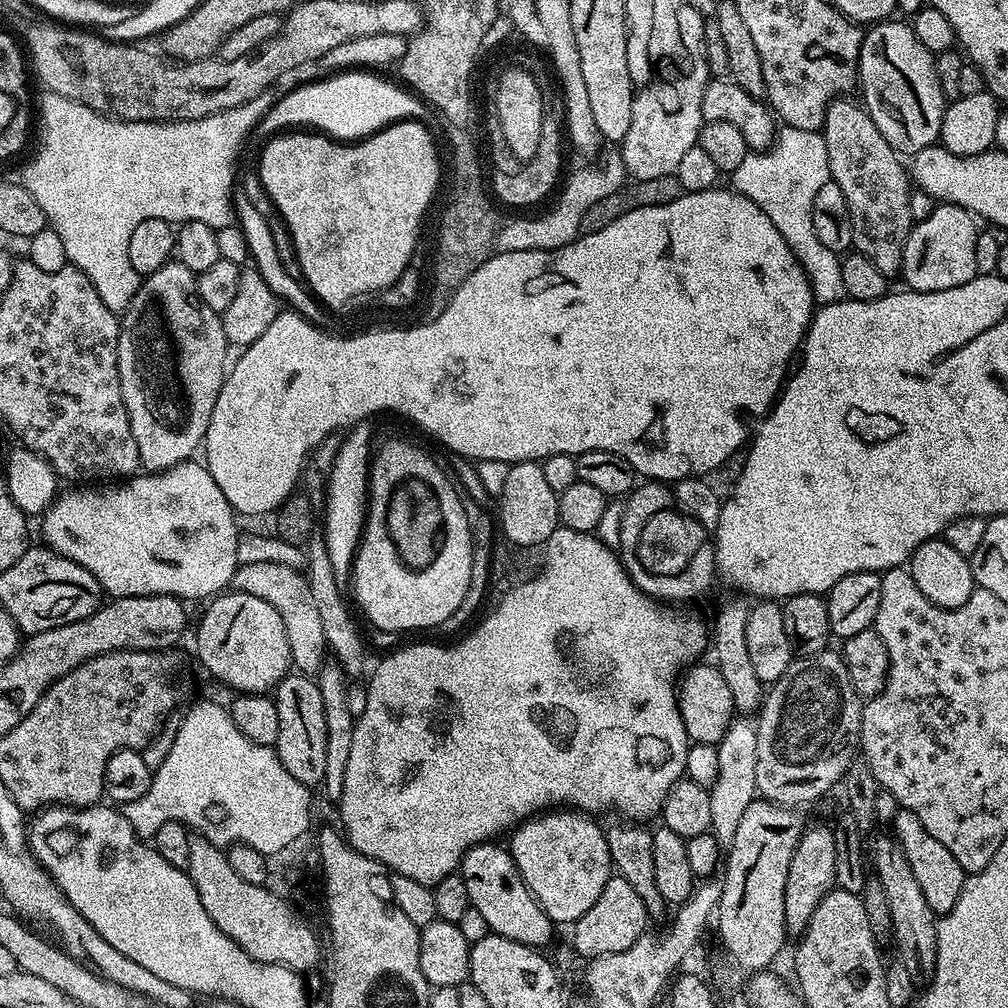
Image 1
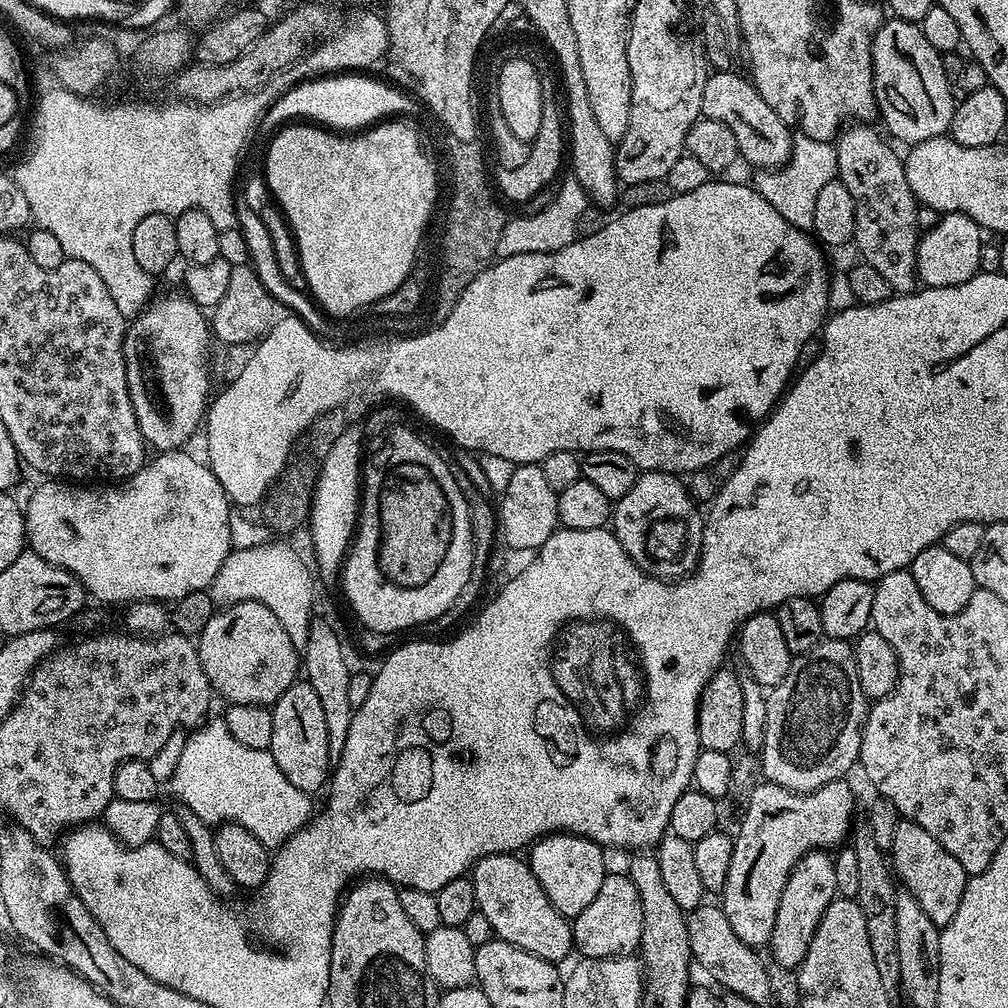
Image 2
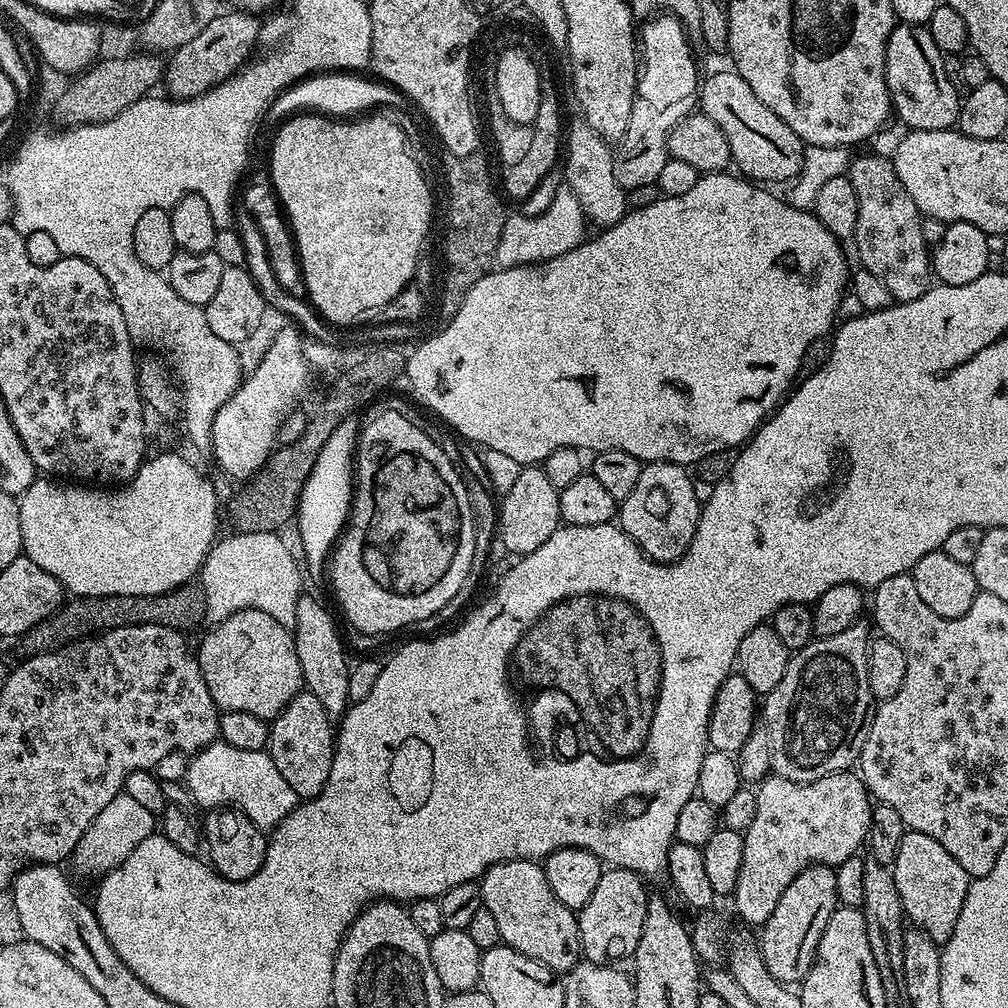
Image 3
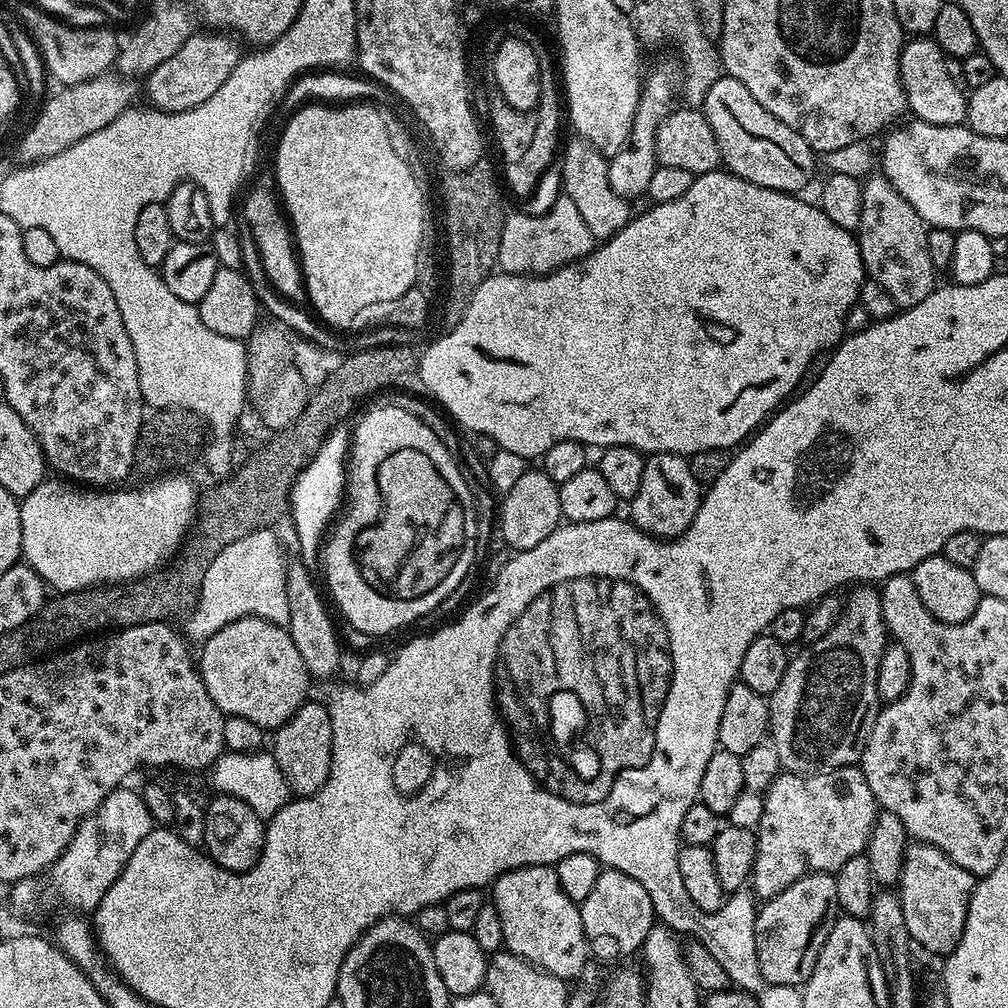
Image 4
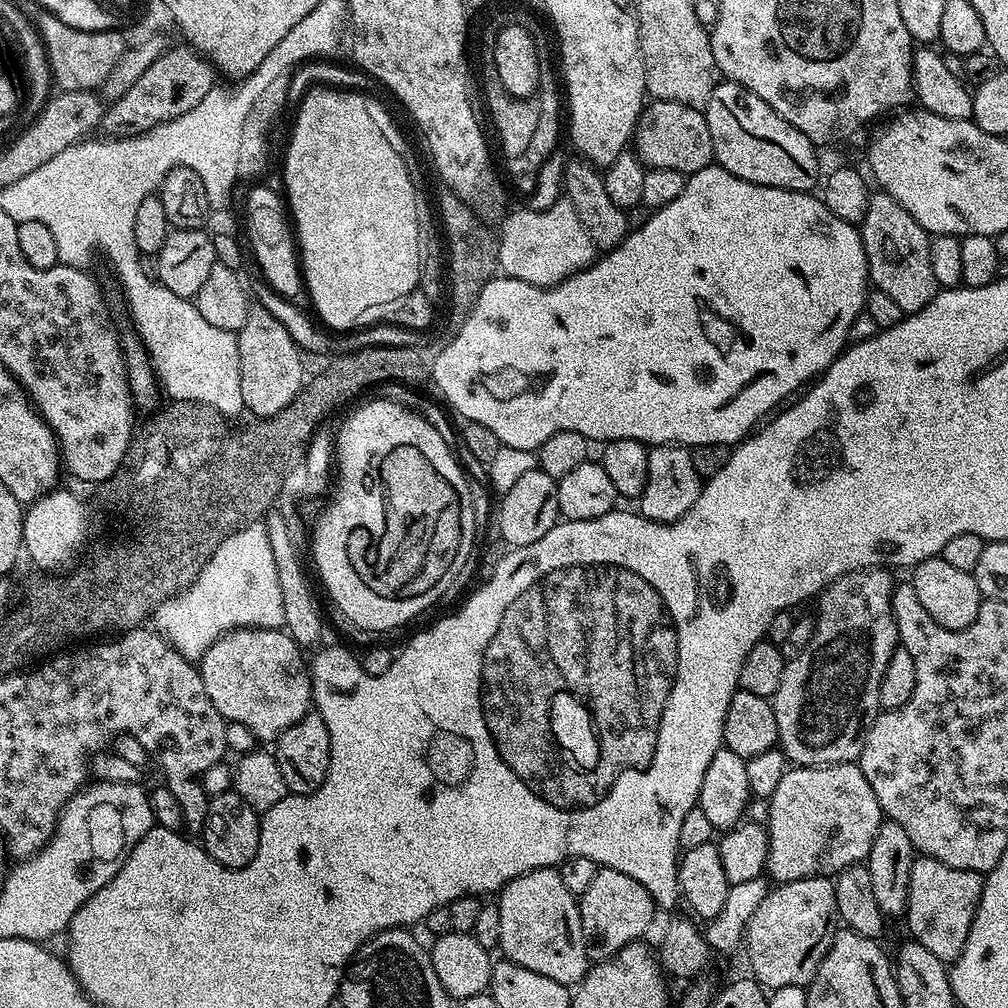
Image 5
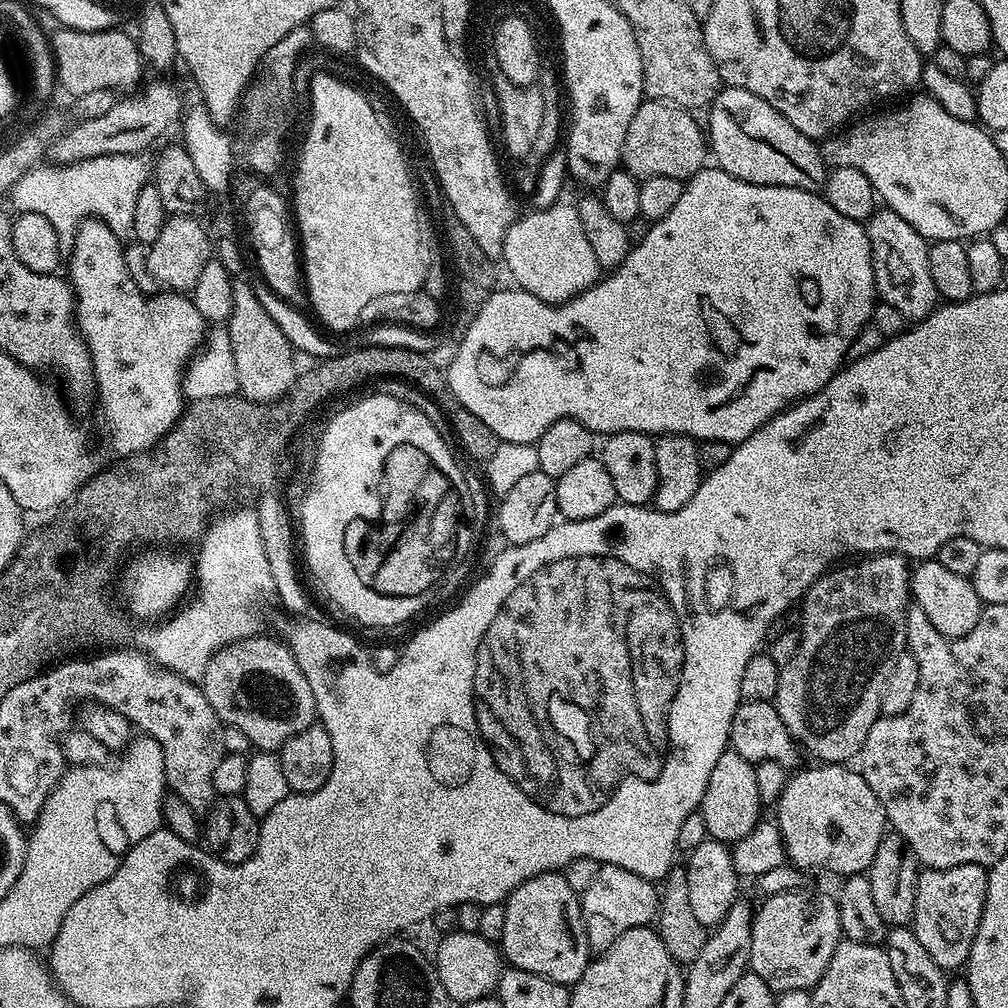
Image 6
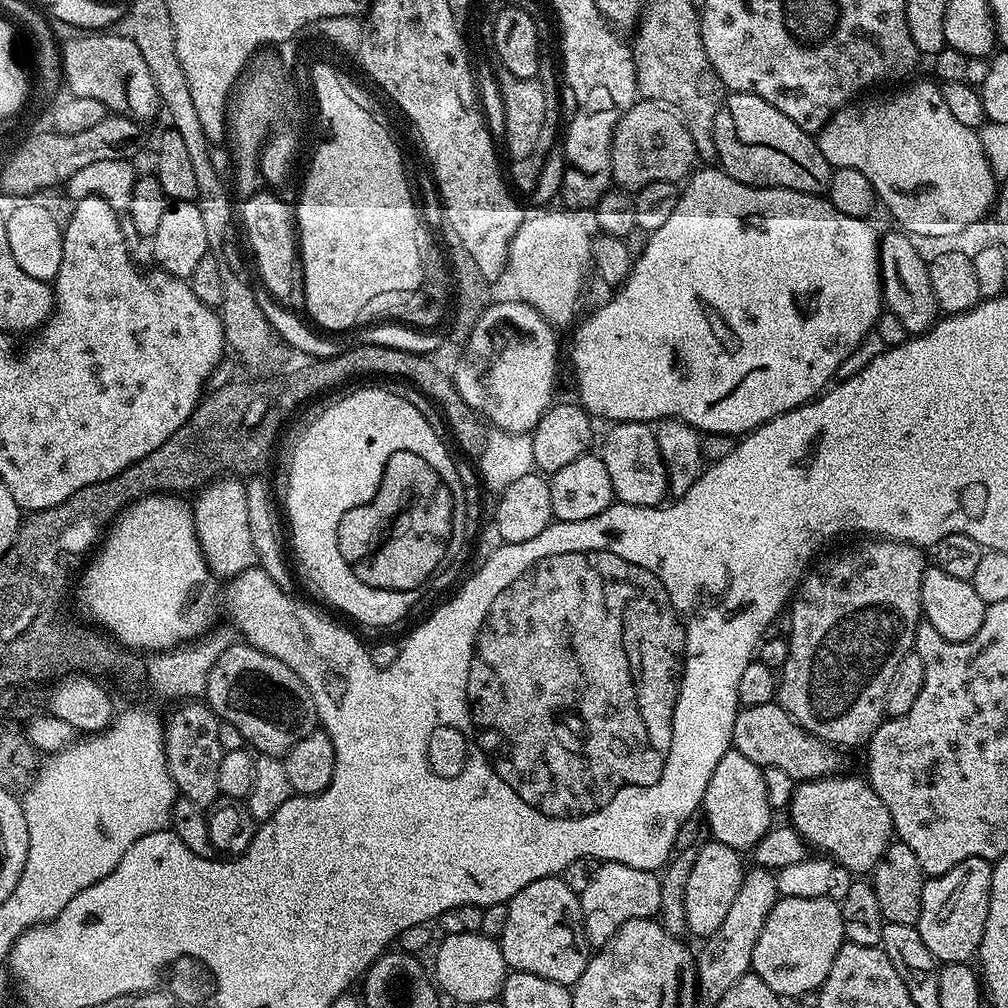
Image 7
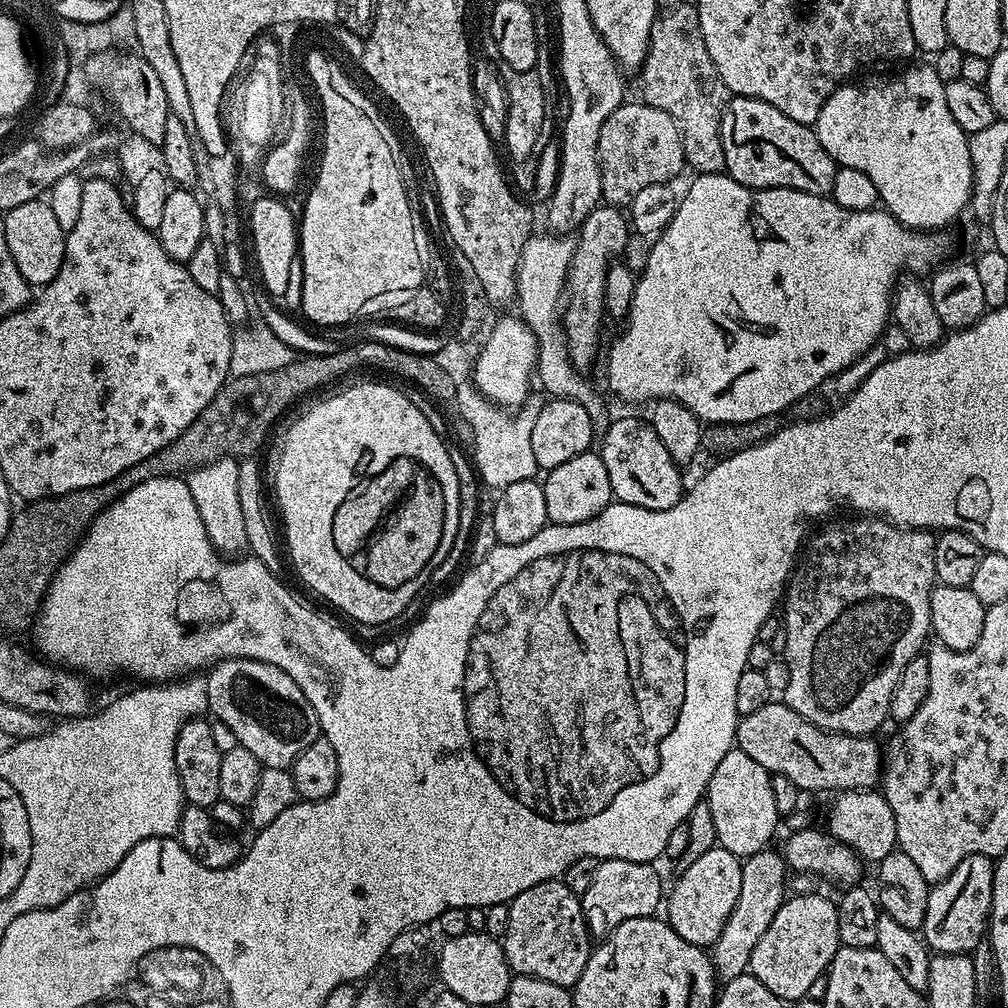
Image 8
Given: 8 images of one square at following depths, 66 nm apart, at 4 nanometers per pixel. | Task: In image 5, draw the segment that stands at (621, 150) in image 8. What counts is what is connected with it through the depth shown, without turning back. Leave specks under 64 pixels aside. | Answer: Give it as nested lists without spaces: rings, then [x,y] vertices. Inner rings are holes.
[[[653,99],[645,107],[634,133],[634,151],[648,168],[665,168],[691,174],[713,163],[710,126],[699,108],[677,100]]]

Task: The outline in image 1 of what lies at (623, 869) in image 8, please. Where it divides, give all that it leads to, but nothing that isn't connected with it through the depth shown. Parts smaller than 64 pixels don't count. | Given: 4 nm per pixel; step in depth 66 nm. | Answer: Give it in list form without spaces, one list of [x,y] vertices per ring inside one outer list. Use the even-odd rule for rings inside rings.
[[[613,874],[606,886],[602,886],[598,902],[594,902],[594,906],[590,906],[590,910],[586,910],[586,914],[576,920],[571,929],[572,944],[576,947],[577,954],[584,956],[583,958],[618,954],[634,946],[634,942],[638,942],[638,938],[644,935],[649,924],[648,907],[642,902],[642,898],[638,898],[634,886],[630,886],[626,878]]]

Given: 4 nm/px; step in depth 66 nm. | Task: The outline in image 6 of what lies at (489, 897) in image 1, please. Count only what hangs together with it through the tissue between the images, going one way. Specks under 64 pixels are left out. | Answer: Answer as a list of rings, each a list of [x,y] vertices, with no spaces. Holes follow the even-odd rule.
[[[559,871],[538,874],[522,882],[522,886],[515,888],[508,895],[507,900],[503,901],[506,910],[506,930],[498,941],[503,959],[513,968],[526,970],[530,974],[538,974],[547,980],[553,980],[565,986],[576,984],[578,978],[582,978],[590,959],[580,901],[581,897],[574,890],[570,890],[566,878]]]

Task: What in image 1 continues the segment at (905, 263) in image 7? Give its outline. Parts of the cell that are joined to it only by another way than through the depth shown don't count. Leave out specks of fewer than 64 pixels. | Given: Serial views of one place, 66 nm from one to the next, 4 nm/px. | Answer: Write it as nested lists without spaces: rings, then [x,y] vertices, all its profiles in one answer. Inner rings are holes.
[[[837,98],[829,104],[824,115],[822,135],[826,142],[826,158],[830,162],[830,179],[842,190],[846,206],[850,206],[852,223],[852,248],[861,252],[886,277],[895,277],[904,267],[904,243],[914,223],[910,214],[910,172],[901,157],[892,149],[890,142],[882,138],[882,130],[874,126],[868,111],[852,98]]]

